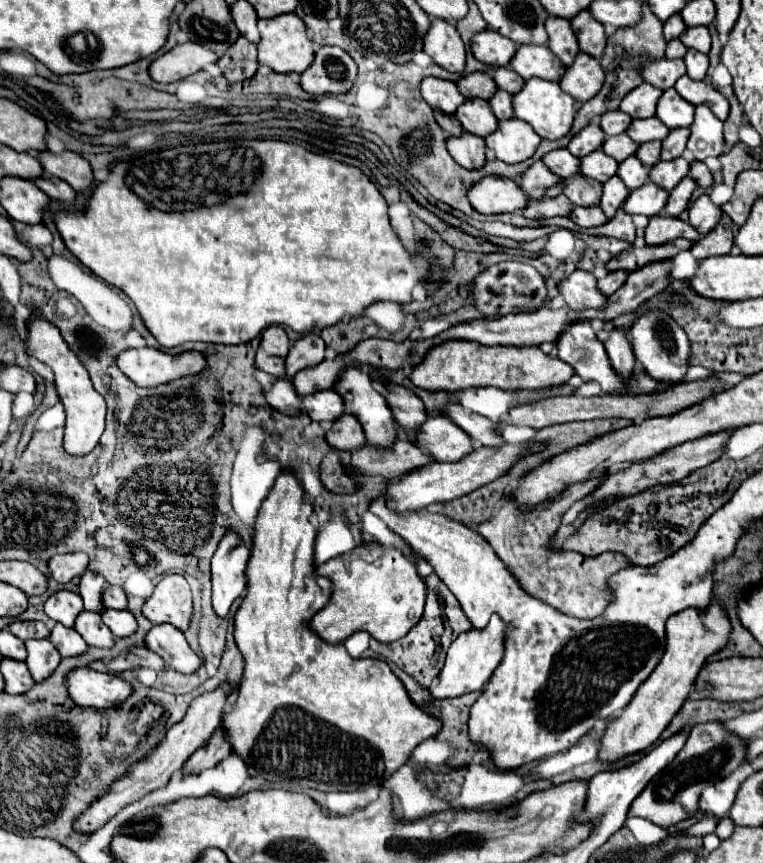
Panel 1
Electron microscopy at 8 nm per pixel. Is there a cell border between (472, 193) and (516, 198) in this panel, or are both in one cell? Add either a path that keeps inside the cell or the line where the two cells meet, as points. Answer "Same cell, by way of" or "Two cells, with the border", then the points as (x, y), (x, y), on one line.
Same cell, by way of (515, 200)

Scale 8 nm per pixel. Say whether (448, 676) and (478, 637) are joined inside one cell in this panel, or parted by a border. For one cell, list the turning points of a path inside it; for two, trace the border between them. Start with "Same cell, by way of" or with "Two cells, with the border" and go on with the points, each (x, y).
Same cell, by way of (469, 651)

